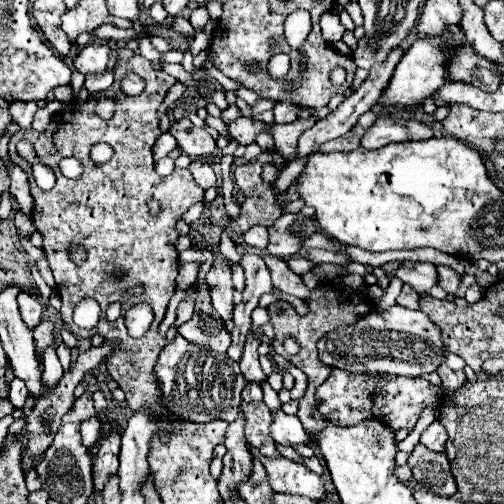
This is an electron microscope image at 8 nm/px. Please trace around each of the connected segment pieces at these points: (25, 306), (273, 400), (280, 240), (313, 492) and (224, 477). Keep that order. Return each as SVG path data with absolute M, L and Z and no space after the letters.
M19 292L19 310L29 328L35 328L43 314L43 304L31 292Z
M267 380L263 383L263 394L265 394L265 400L263 400L263 402L267 404L267 408L269 408L269 410L273 410L273 412L277 412L277 410L281 408L281 402L279 402L277 392L267 384Z
M283 214L269 228L269 244L267 252L279 258L295 256L301 248L303 238L317 232L317 224L303 214Z
M251 448L251 450L253 450L253 456L257 456L263 462L273 490L299 494L313 500L325 498L327 492L325 492L323 480L315 472L311 472L305 464L295 464L287 458L265 458L257 452L257 448Z
M239 412L239 416L237 416L237 420L227 426L227 434L225 434L225 436L227 436L227 438L225 438L227 452L225 452L225 456L223 456L225 468L223 468L223 474L219 476L219 494L221 494L221 498L229 498L229 492L235 490L237 484L239 484L241 480L247 480L247 476L251 474L251 452L249 452L249 448L247 448L247 440L245 440L245 418L241 416L241 412Z

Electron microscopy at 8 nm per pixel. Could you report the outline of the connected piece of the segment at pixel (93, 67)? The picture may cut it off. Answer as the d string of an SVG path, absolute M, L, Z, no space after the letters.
M93 42L91 46L83 48L77 58L73 60L73 66L81 72L81 74L93 74L93 76L101 76L103 72L107 72L107 66L109 66L109 52L107 52L107 46L99 44L99 42Z

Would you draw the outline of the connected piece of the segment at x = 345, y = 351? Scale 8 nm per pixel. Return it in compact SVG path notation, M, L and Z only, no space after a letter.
M391 306L387 310L375 310L351 326L327 332L319 342L319 360L323 364L353 372L353 374L399 374L421 376L435 372L445 362L445 346L441 340L441 328L437 328L425 312L409 310L403 306Z

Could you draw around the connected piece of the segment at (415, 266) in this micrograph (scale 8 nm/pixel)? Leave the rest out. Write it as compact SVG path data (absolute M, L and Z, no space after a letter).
M403 262L395 272L405 284L409 284L417 294L425 296L433 286L437 286L437 268L435 264L421 264L421 262Z

